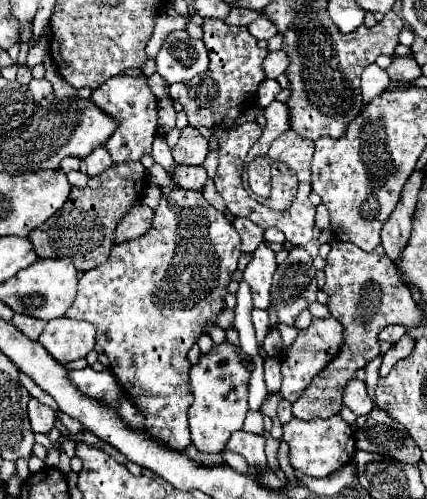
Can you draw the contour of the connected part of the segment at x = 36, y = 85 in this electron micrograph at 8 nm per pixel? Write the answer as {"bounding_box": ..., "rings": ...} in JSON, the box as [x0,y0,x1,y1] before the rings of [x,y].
{"bounding_box":[28,79,52,103],"rings":[[[32,79],[28,89],[32,91],[32,97],[34,97],[34,103],[40,103],[46,95],[52,93],[52,85],[46,81],[46,79]]]}

